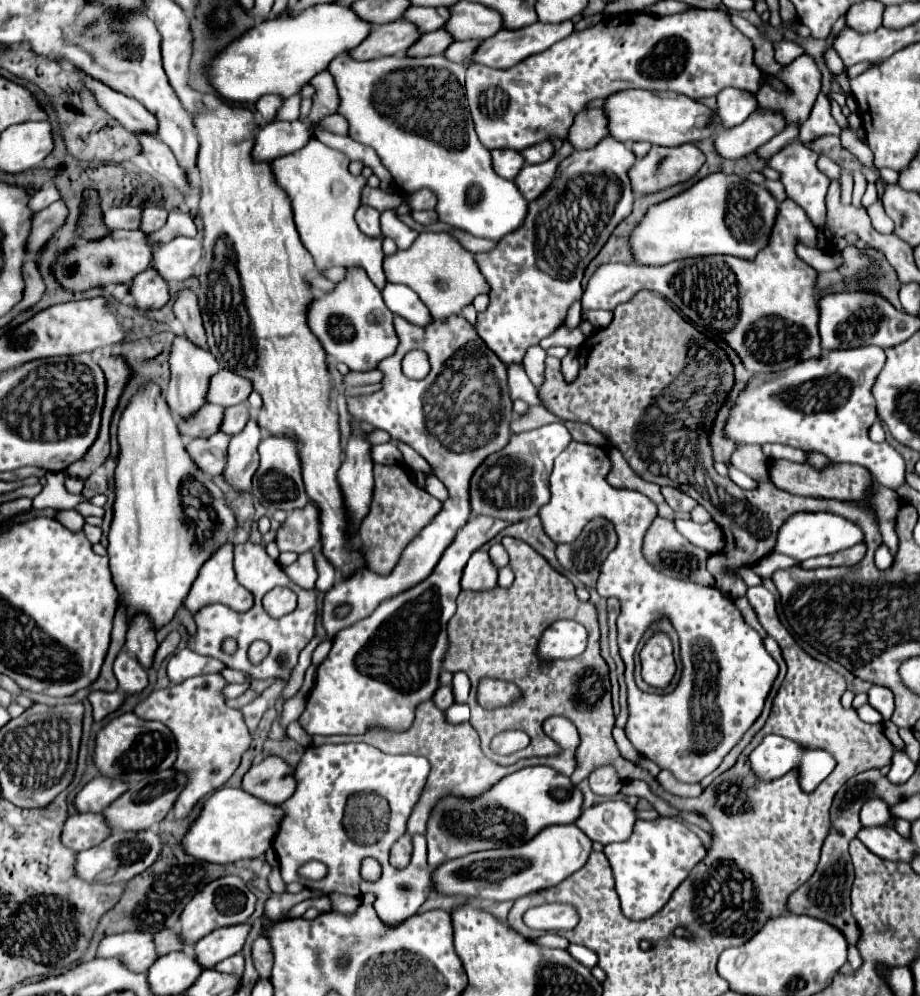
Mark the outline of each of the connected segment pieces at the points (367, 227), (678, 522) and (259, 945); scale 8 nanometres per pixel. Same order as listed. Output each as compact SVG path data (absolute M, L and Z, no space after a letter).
M360 205L356 211L356 223L360 227L362 233L370 235L370 237L378 237L382 235L380 231L380 211L376 211L370 205Z
M674 519L674 525L690 543L694 543L696 547L706 549L710 555L720 553L724 549L724 545L726 545L724 533L714 521L694 523L690 519Z
M258 937L252 943L252 961L254 961L254 967L256 967L258 975L268 979L270 971L272 971L272 947L270 947L268 939Z

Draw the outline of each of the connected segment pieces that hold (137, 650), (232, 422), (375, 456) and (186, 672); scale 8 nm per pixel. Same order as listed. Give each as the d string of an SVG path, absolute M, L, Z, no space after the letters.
M138 613L138 617L132 617L128 623L128 633L126 633L126 645L124 645L144 667L152 667L152 657L158 647L156 633L150 629L150 621Z
M240 403L234 407L226 407L226 417L222 417L222 433L226 435L236 435L238 431L242 431L242 427L246 425L246 421L250 419L250 411L248 405Z
M392 441L382 443L382 445L374 445L370 449L370 457L374 463L384 463L384 465L394 465L394 463L402 463L402 455L396 449L396 445Z
M182 649L182 651L176 651L168 663L168 679L170 683L182 683L196 675L220 673L220 669L224 669L222 661L200 657L198 653L192 653L190 649Z

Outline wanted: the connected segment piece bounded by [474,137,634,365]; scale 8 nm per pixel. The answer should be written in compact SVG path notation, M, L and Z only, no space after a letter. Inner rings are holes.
M604 137L592 149L572 151L570 157L560 161L550 189L546 189L542 197L528 203L526 225L502 237L502 241L498 241L494 249L486 253L474 253L474 261L480 273L484 275L486 283L490 285L490 291L488 291L490 303L486 311L478 313L476 317L476 333L484 339L488 349L492 349L504 365L522 363L526 349L532 345L538 345L540 339L554 333L564 323L566 313L572 307L572 303L582 299L580 281L582 281L584 269L602 249L600 243L606 243L610 231L632 211L634 193L632 193L632 185L628 177L628 171L632 165L634 165L634 153L612 137ZM580 179L582 179L580 187L588 191L584 193L584 199L580 199L580 195L572 197L572 189L570 189L570 183L580 181ZM508 265L520 265L522 273L508 273L506 271Z

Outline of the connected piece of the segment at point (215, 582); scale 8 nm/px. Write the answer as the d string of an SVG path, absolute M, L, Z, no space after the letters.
M228 541L202 565L190 593L184 601L188 611L194 615L200 607L210 603L228 603L232 601L234 611L246 611L252 607L254 597L236 581L232 569L232 543Z

